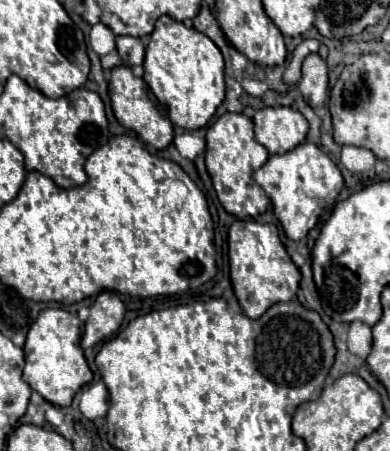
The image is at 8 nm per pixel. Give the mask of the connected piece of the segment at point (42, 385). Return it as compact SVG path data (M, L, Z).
M48 307L40 311L38 319L32 323L26 337L24 381L46 401L60 407L68 407L74 399L74 393L92 381L92 371L80 347L80 331L82 321L74 313L58 307Z

